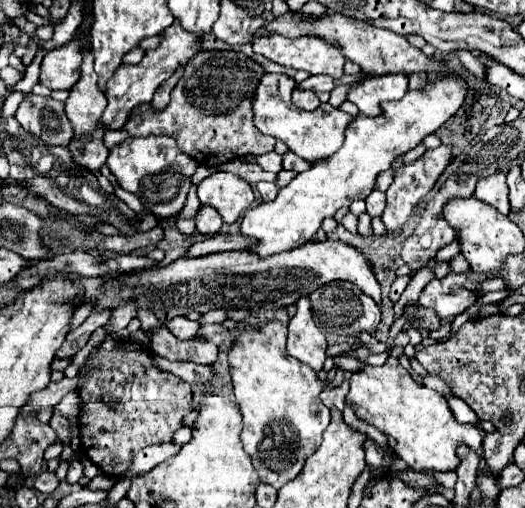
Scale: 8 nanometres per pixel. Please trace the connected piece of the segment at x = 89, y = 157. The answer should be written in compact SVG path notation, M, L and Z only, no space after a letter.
M87 49L85 55L83 55L81 79L79 79L79 83L75 83L75 87L69 93L69 99L65 101L65 113L67 113L67 119L73 125L73 131L75 131L75 137L69 143L71 157L77 165L87 167L89 171L95 171L95 167L101 167L107 161L107 155L109 155L109 149L103 143L103 133L105 131L103 131L103 125L101 125L101 115L103 115L105 107L107 107L107 99L105 99L103 91L97 87L93 57L89 55L89 49Z

